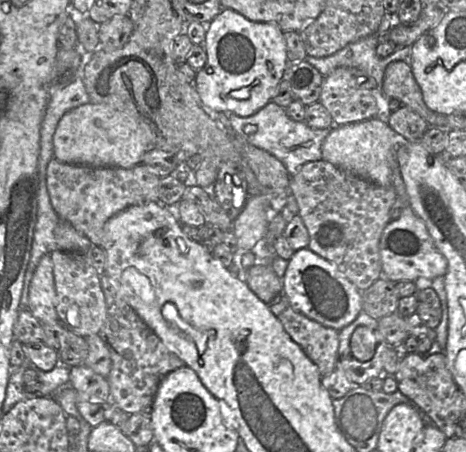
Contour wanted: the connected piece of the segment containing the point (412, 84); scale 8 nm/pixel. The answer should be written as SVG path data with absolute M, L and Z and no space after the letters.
M394 61L387 66L383 81L383 93L388 98L402 101L405 106L421 115L429 126L449 132L447 116L430 110L425 104L422 90L414 77L409 62Z

